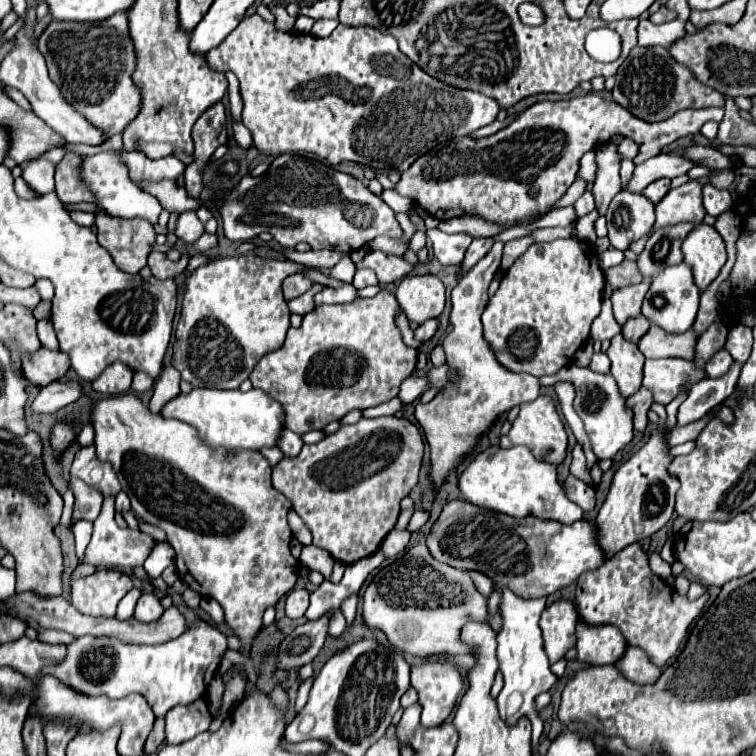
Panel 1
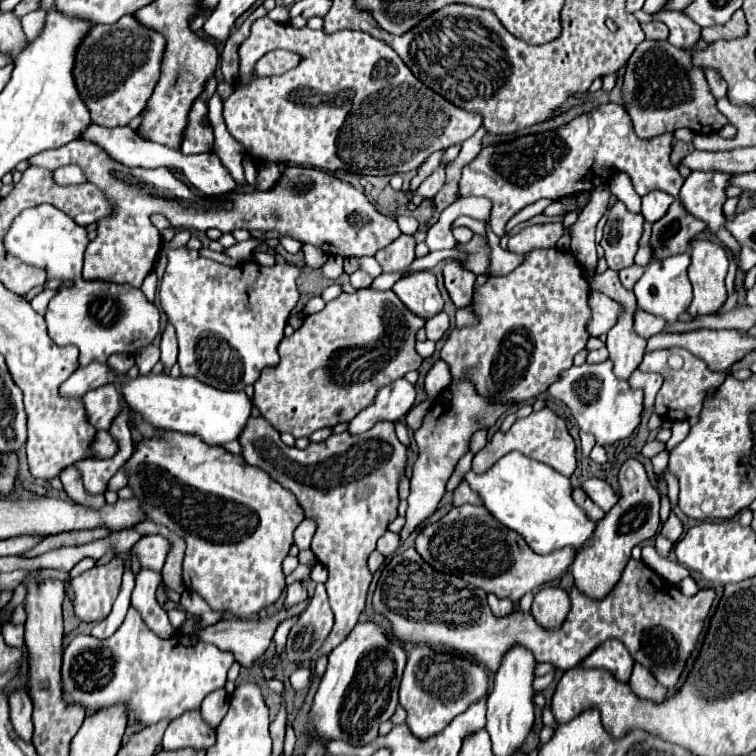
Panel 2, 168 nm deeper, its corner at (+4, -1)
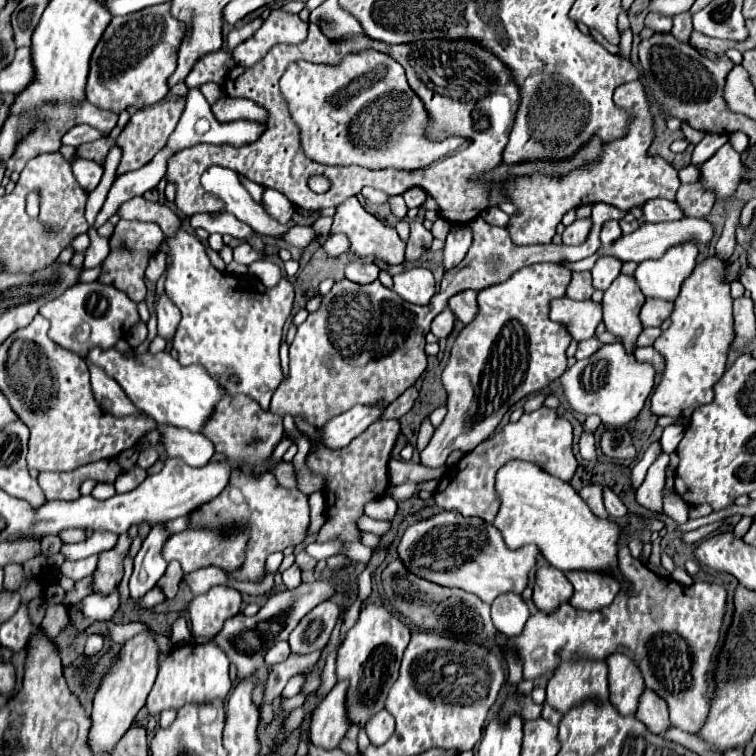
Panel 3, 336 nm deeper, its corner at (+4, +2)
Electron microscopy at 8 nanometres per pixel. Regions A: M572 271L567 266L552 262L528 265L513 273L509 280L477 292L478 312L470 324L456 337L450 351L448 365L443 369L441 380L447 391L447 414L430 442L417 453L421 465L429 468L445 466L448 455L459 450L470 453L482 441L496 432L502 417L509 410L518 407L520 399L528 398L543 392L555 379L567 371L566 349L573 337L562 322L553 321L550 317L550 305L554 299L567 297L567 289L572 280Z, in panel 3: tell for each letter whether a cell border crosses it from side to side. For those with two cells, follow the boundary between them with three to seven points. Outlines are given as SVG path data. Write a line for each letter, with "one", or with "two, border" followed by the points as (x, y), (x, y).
A: one

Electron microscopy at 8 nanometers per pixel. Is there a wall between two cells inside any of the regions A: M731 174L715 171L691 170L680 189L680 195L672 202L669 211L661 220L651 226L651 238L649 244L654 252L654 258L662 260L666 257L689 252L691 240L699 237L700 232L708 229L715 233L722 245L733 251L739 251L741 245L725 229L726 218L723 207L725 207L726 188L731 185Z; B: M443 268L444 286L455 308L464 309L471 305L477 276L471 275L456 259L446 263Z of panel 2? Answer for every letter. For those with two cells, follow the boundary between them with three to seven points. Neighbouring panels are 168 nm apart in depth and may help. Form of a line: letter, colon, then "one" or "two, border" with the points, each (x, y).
A: two, border (679, 198), (683, 207), (701, 219), (707, 228)
B: one

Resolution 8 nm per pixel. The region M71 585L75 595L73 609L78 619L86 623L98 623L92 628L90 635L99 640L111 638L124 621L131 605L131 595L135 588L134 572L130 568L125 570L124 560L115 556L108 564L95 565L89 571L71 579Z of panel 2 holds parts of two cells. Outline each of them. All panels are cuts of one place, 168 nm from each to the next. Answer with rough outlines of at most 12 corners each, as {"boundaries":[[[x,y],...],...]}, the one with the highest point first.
{"boundaries":[[[115,556],[71,579],[80,621],[108,617],[124,560]],[[124,570],[112,611],[92,628],[99,640],[111,638],[126,617],[135,588],[134,572]]]}

